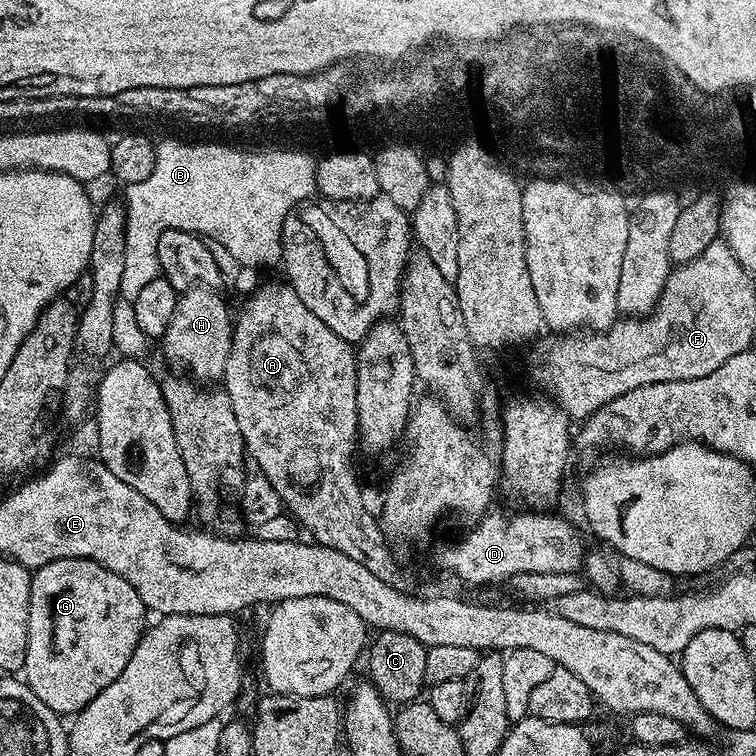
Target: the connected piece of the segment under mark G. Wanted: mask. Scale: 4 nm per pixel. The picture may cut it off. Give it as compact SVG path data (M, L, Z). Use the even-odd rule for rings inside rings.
M62 558L35 569L30 582L30 618L28 619L28 637L26 638L26 662L22 673L24 683L30 690L34 690L34 694L38 694L38 698L42 698L42 702L46 702L46 706L50 706L50 710L54 710L57 714L80 712L91 700L98 698L98 694L102 694L102 690L106 690L106 686L110 686L110 682L114 682L118 678L118 674L122 674L122 670L126 670L126 662L130 662L130 654L134 654L140 637L146 631L144 616L146 617L146 609L142 598L138 598L138 590L134 590L134 586L130 586L130 582L126 582L126 578L106 570L106 566L102 566L98 562L82 558Z

